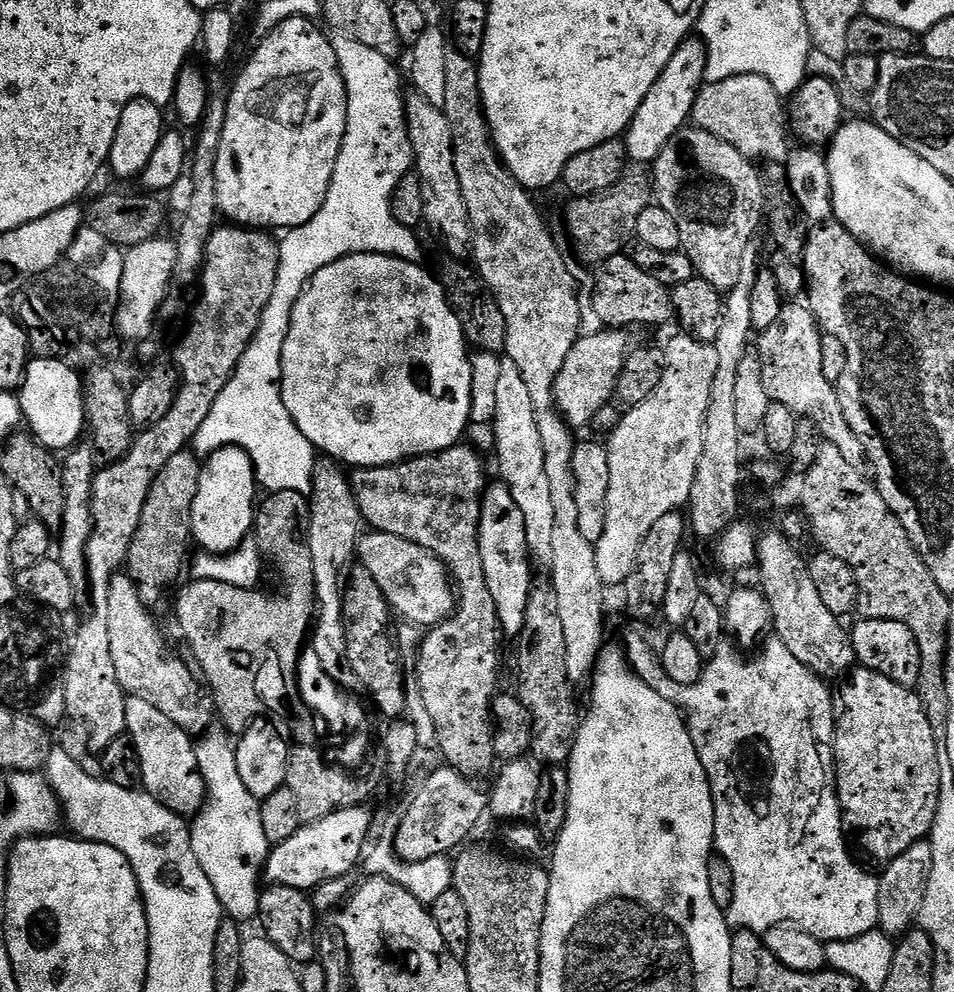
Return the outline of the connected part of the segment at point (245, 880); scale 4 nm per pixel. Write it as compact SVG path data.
M224 728L212 730L195 743L195 760L205 782L207 798L191 821L191 846L225 913L237 922L245 922L259 915L258 878L267 865L272 845L262 827L261 803L242 784L236 745L228 740L227 732Z

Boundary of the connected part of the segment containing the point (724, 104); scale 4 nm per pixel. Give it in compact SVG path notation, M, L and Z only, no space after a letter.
M737 75L726 80L705 83L696 96L692 107L691 119L693 123L735 147L742 155L751 160L766 158L771 163L785 163L790 153L790 129L787 111L783 99L778 95L769 79L762 75Z

